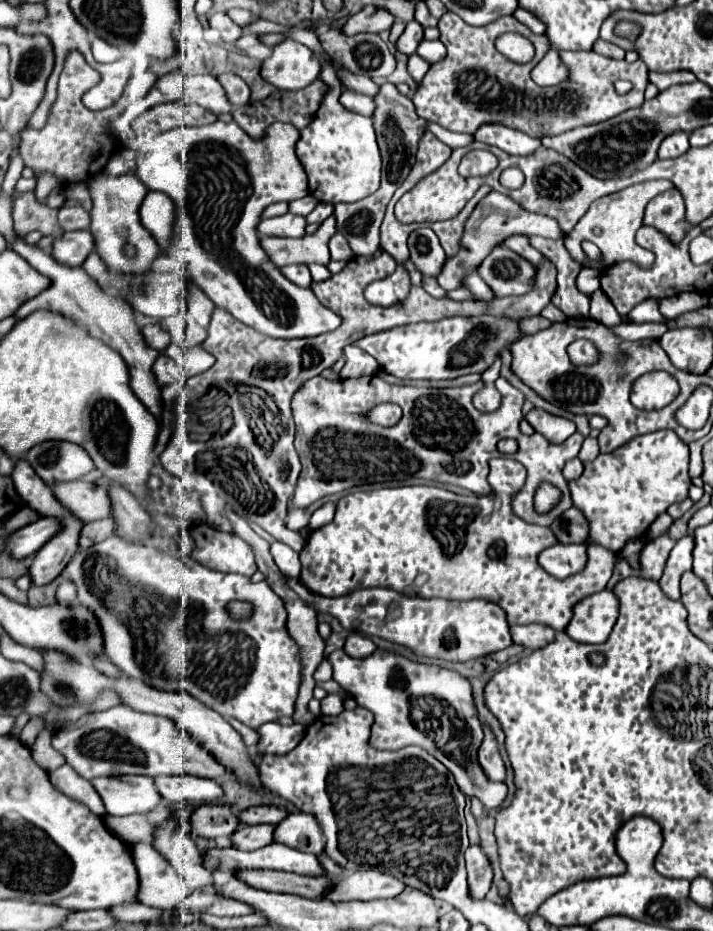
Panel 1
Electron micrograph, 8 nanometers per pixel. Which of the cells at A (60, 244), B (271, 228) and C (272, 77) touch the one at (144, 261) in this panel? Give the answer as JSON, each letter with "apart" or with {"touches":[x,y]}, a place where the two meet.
{"A":{"touches":[92,237]},"B":"apart","C":"apart"}

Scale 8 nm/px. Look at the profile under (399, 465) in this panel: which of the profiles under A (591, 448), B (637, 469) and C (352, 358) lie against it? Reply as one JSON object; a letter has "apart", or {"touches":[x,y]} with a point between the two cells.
{"A":{"touches":[580,448]},"B":{"touches":[570,493]},"C":{"touches":[358,376]}}

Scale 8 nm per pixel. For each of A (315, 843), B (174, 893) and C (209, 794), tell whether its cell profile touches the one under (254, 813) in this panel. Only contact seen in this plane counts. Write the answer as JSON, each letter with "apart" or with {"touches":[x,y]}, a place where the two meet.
{"A":{"touches":[284,818]},"B":"apart","C":"apart"}

